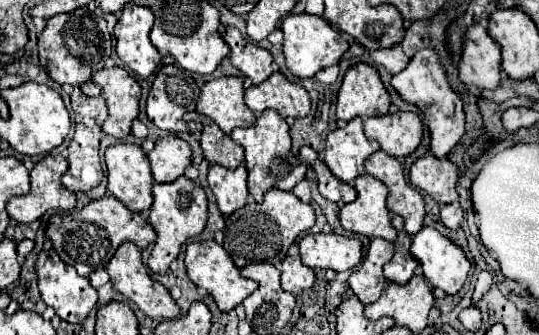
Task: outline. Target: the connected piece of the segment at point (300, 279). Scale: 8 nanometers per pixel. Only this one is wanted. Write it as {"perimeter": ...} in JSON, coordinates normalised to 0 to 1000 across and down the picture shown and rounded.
{"perimeter":[[[555,764],[529,770],[521,788],[521,860],[540,878],[558,878],[562,866],[577,860],[584,842],[584,818],[570,800]]]}

